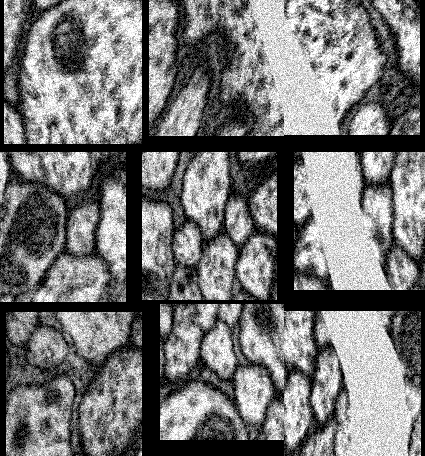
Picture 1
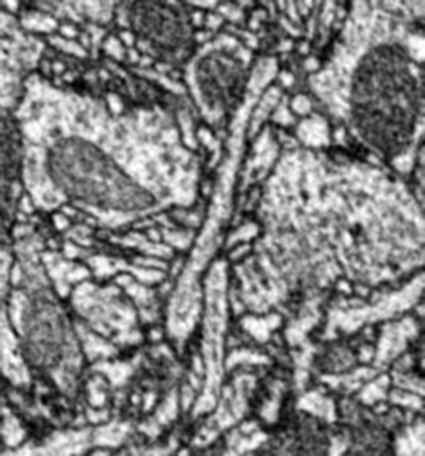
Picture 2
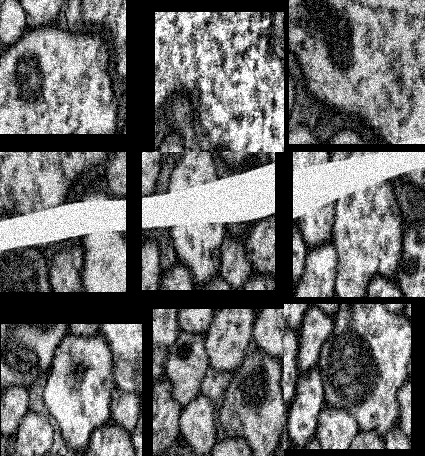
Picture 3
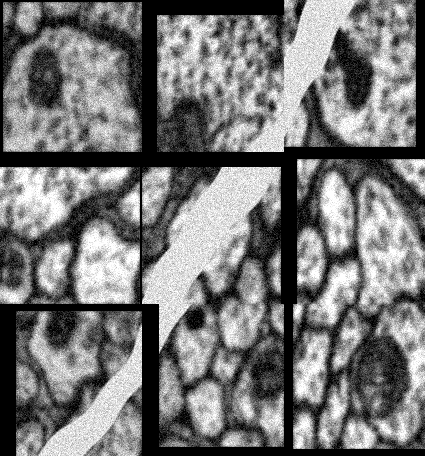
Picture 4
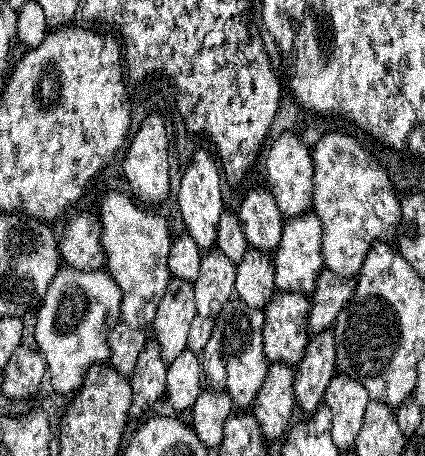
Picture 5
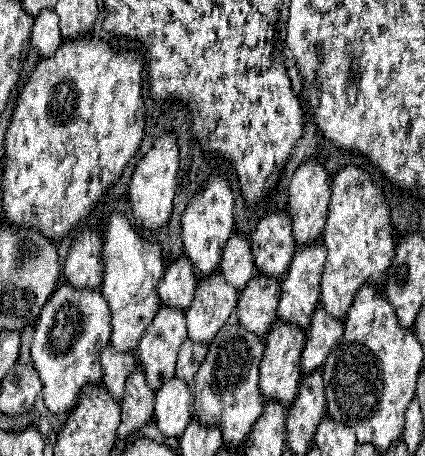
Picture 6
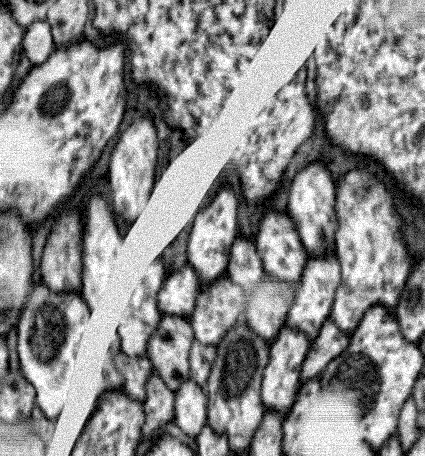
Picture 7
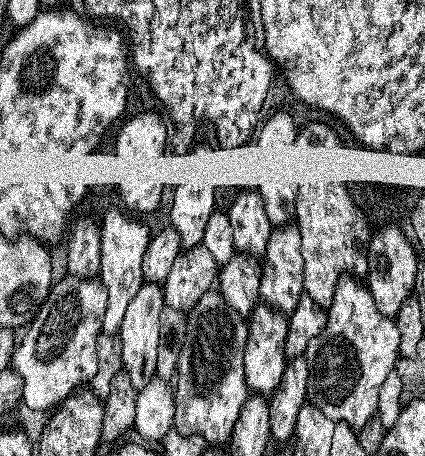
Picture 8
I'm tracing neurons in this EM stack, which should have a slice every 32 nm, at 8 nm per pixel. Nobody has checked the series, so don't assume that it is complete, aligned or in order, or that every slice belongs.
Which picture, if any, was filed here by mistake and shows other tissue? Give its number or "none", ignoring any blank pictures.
2

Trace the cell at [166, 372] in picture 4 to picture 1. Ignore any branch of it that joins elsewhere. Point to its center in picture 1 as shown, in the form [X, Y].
[182, 349]

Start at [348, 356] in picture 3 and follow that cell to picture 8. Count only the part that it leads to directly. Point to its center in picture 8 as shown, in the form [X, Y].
[349, 363]

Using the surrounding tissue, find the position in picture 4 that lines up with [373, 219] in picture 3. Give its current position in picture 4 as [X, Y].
[394, 236]

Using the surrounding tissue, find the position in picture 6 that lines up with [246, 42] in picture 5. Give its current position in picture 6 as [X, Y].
[268, 65]

